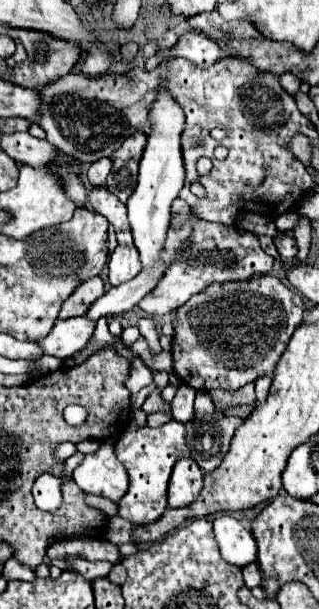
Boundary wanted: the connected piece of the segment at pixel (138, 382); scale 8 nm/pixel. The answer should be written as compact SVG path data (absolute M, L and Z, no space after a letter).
M132 361L132 373L130 379L126 381L126 387L130 389L132 395L136 395L140 389L152 385L152 371L142 363L142 361Z

